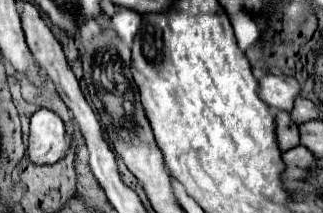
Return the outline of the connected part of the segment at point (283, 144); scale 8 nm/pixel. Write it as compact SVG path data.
M276 113L276 135L278 135L278 147L282 151L288 151L290 147L298 147L300 125L296 125L288 113Z

